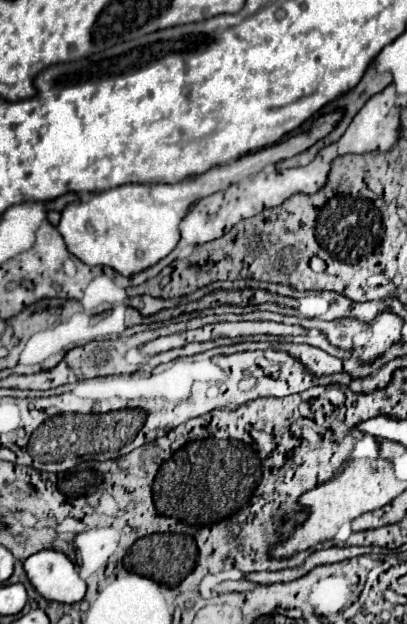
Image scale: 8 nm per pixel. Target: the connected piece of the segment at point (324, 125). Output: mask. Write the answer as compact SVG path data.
M336 108L334 112L318 116L312 126L300 134L290 136L288 140L282 140L270 148L258 150L254 154L246 154L232 164L216 166L202 176L196 176L192 180L182 180L176 184L122 184L104 192L94 194L88 202L70 204L62 212L62 220L58 224L58 230L68 246L68 250L80 258L88 266L108 266L116 270L122 276L134 276L150 266L154 266L158 260L168 256L178 240L178 224L186 216L190 204L194 200L200 200L204 196L210 196L218 190L228 188L232 182L240 182L244 178L254 176L256 172L264 170L268 164L276 164L284 158L292 158L310 146L314 146L318 140L328 136L338 122L344 116L344 108Z

